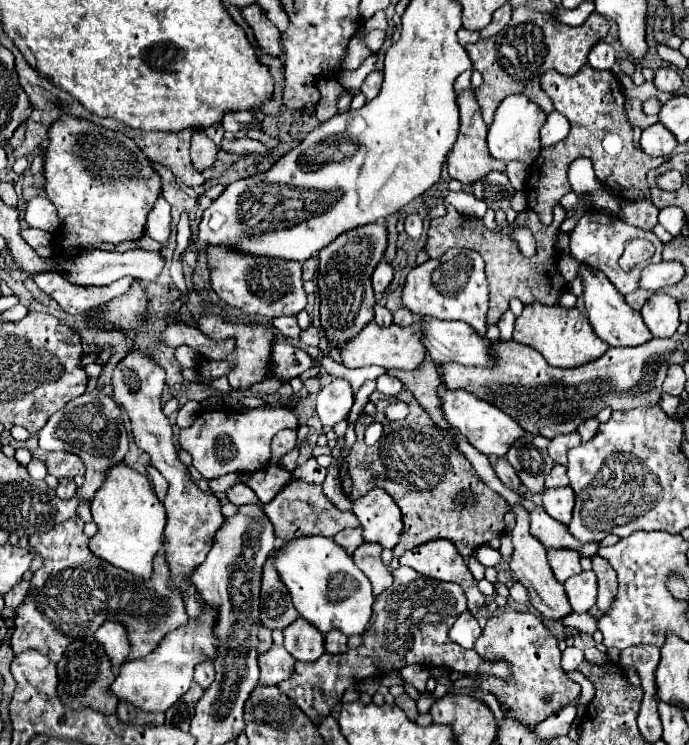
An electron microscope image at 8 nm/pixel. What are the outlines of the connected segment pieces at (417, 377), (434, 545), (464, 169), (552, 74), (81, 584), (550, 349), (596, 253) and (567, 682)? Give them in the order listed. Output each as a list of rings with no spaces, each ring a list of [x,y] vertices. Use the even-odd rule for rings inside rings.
[[[427,358],[425,366],[419,366],[413,372],[405,370],[387,370],[387,372],[391,376],[397,376],[405,384],[405,388],[411,390],[421,404],[425,404],[425,410],[429,412],[435,424],[439,424],[441,428],[449,428],[445,418],[441,418],[441,410],[437,410],[437,386],[441,384],[441,372],[431,358]]]
[[[433,540],[415,550],[407,550],[399,558],[399,564],[411,566],[425,576],[459,584],[465,590],[471,614],[477,614],[479,608],[485,606],[485,596],[479,592],[477,580],[471,576],[463,556],[449,540]]]
[[[465,90],[457,96],[457,106],[459,106],[459,112],[461,112],[461,128],[459,128],[459,136],[447,156],[447,168],[449,168],[449,176],[463,182],[465,186],[471,186],[475,184],[477,180],[483,180],[489,172],[493,170],[499,170],[499,172],[505,172],[507,164],[501,162],[501,160],[495,160],[489,150],[487,150],[487,124],[483,122],[481,118],[481,110],[477,106],[477,100],[473,98],[473,92],[471,90]]]
[[[585,64],[575,76],[563,76],[555,70],[549,70],[541,78],[543,90],[553,100],[557,112],[561,112],[569,124],[571,132],[565,140],[557,146],[545,148],[539,154],[541,160],[541,174],[537,178],[537,160],[531,164],[531,176],[527,182],[527,198],[529,208],[539,214],[541,222],[551,222],[553,206],[559,204],[561,196],[567,194],[567,168],[575,158],[589,158],[595,168],[595,176],[603,182],[611,192],[615,192],[623,200],[647,200],[649,186],[647,186],[647,170],[661,166],[663,158],[651,158],[645,152],[633,146],[633,128],[627,122],[623,104],[625,96],[621,92],[619,80],[613,72],[595,70]]]
[[[71,518],[47,534],[35,534],[29,542],[35,552],[41,554],[43,566],[33,574],[31,588],[17,608],[15,634],[11,640],[15,654],[33,648],[51,662],[59,662],[69,642],[81,636],[93,636],[103,622],[115,620],[129,630],[131,646],[137,648],[137,658],[143,658],[153,652],[169,632],[187,626],[189,618],[181,602],[181,592],[169,586],[171,570],[163,554],[155,556],[151,578],[131,576],[103,562],[89,550],[89,538],[83,532],[81,518]]]
[[[533,304],[523,308],[523,314],[515,322],[513,340],[535,348],[537,352],[541,352],[547,364],[555,368],[577,368],[597,360],[609,350],[609,344],[603,342],[593,332],[593,328],[587,322],[587,316],[581,314],[577,308],[561,308],[545,304]]]
[[[589,210],[585,212],[575,228],[571,230],[569,234],[571,238],[571,256],[575,256],[579,262],[595,268],[595,270],[601,270],[609,280],[611,284],[621,292],[621,294],[629,294],[639,288],[639,278],[641,270],[649,264],[649,262],[639,263],[629,272],[623,272],[617,264],[617,258],[623,254],[623,244],[629,240],[629,238],[647,238],[649,242],[653,242],[653,246],[657,248],[655,256],[653,256],[653,262],[661,262],[661,250],[663,250],[663,244],[661,240],[653,234],[653,232],[645,232],[641,228],[635,228],[635,226],[629,226],[625,224],[619,216],[615,214],[607,214],[607,212],[601,212],[601,210]],[[597,224],[605,224],[597,230]]]
[[[503,612],[491,616],[483,628],[483,634],[475,642],[475,650],[483,658],[505,658],[513,666],[515,680],[511,684],[493,684],[493,676],[477,674],[461,678],[463,688],[479,686],[483,692],[493,692],[501,704],[507,706],[509,714],[531,728],[537,722],[549,718],[549,714],[561,710],[565,702],[571,702],[573,696],[581,692],[581,686],[573,682],[567,672],[561,668],[561,650],[557,648],[557,638],[551,630],[533,614],[533,612]]]

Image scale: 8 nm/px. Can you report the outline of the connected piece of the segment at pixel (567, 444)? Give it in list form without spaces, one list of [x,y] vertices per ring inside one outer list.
[[[577,432],[567,434],[567,436],[557,436],[549,444],[549,456],[557,464],[567,464],[567,450],[571,450],[571,448],[575,448],[579,444],[581,444],[581,438],[579,438]]]

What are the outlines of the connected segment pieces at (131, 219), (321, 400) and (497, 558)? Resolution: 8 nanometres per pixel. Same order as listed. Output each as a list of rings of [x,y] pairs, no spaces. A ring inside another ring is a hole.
[[[61,114],[49,126],[49,144],[45,148],[45,192],[57,208],[61,220],[59,230],[53,234],[53,258],[73,260],[83,250],[99,248],[101,244],[119,246],[123,242],[135,242],[145,236],[147,216],[153,210],[157,198],[161,196],[161,176],[153,168],[153,162],[143,154],[143,150],[125,134],[95,126],[89,120],[75,118],[71,114]]]
[[[335,378],[317,394],[317,416],[325,428],[345,420],[353,406],[353,390],[347,380]]]
[[[481,546],[475,550],[477,554],[477,560],[483,564],[483,566],[497,566],[501,562],[501,552],[499,550],[493,550],[489,546]]]

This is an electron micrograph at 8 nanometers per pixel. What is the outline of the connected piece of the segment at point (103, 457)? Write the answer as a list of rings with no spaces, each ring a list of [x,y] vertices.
[[[85,392],[83,396],[71,400],[65,408],[57,410],[39,432],[39,446],[43,450],[65,450],[77,454],[87,468],[87,480],[77,488],[79,504],[89,504],[97,486],[101,486],[101,474],[121,462],[129,450],[129,436],[123,426],[121,408],[101,392]]]

